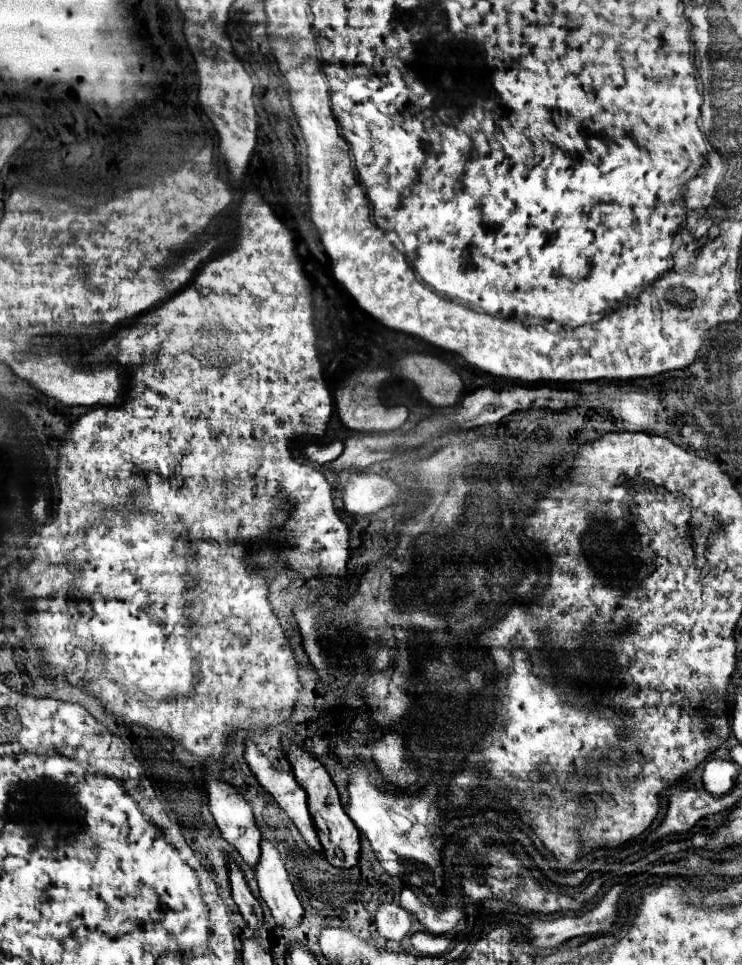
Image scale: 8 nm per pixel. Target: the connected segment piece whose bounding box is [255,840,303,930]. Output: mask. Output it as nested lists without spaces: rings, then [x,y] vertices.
[[[267,840],[261,842],[261,858],[255,872],[261,898],[269,906],[277,924],[287,930],[299,926],[303,918],[303,906],[289,882],[279,850],[275,850]]]

